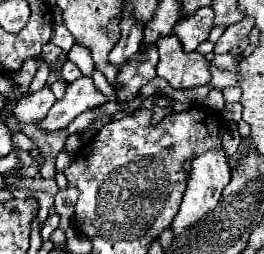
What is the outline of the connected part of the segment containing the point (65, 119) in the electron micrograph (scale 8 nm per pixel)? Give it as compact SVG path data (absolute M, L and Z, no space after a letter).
M82 77L66 87L64 99L60 99L52 105L48 115L42 119L40 129L50 131L50 133L60 131L60 129L68 127L74 121L74 117L78 117L80 113L100 107L104 103L108 103L108 99L94 87L92 79Z

